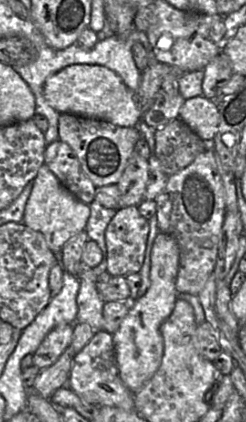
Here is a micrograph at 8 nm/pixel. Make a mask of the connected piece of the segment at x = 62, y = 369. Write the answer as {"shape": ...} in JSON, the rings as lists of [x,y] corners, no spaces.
{"shape":[[[68,347],[52,366],[40,371],[32,390],[43,398],[50,399],[57,389],[66,386],[75,355]]]}

